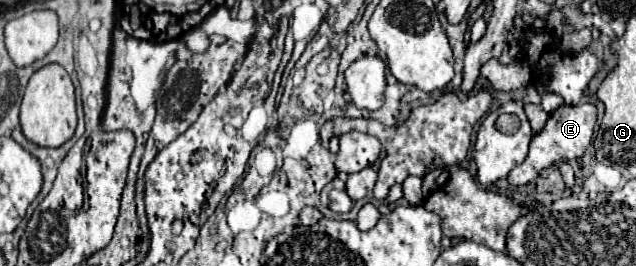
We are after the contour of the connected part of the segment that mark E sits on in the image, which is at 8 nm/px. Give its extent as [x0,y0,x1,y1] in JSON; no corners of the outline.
[509,103,597,185]

